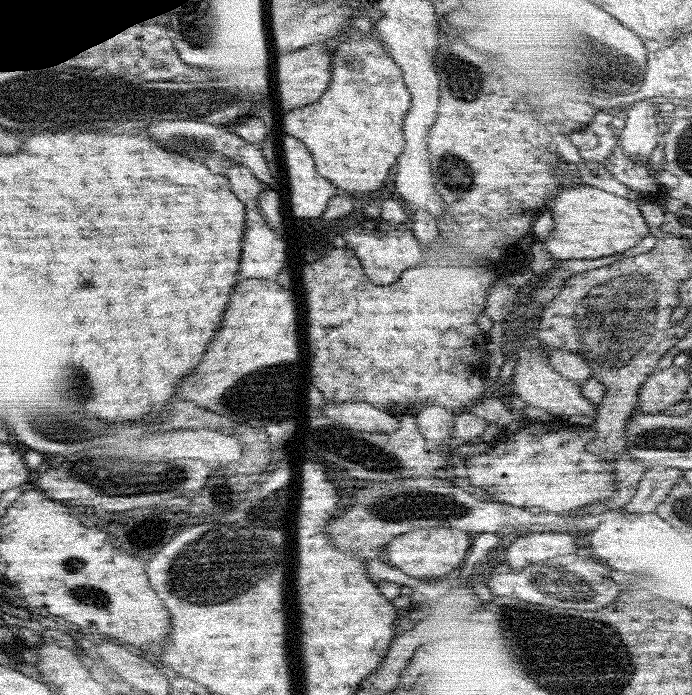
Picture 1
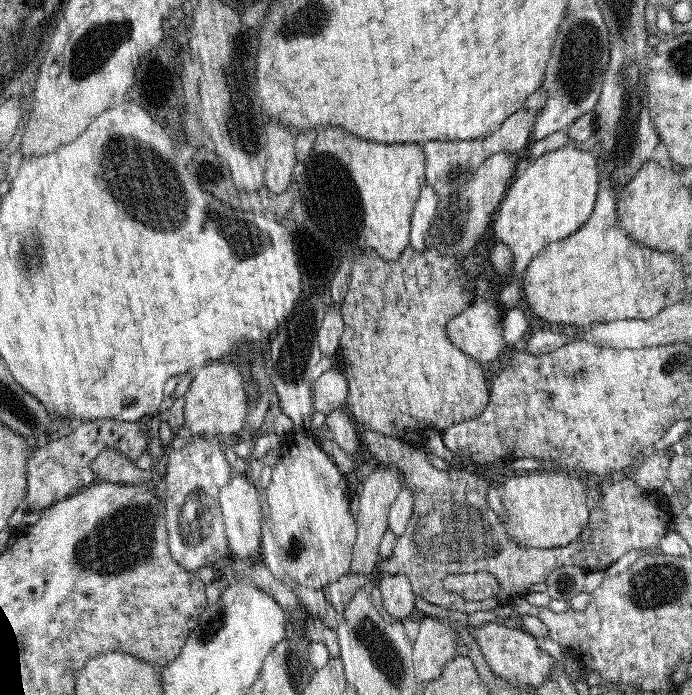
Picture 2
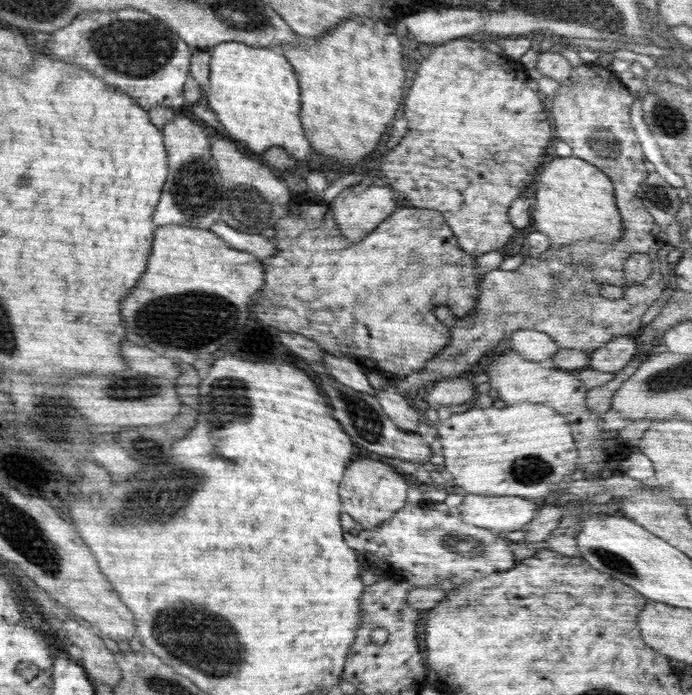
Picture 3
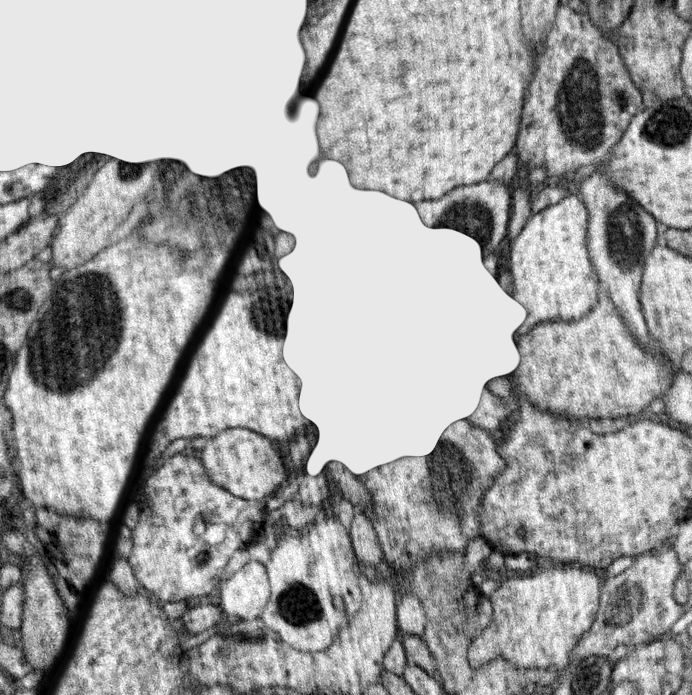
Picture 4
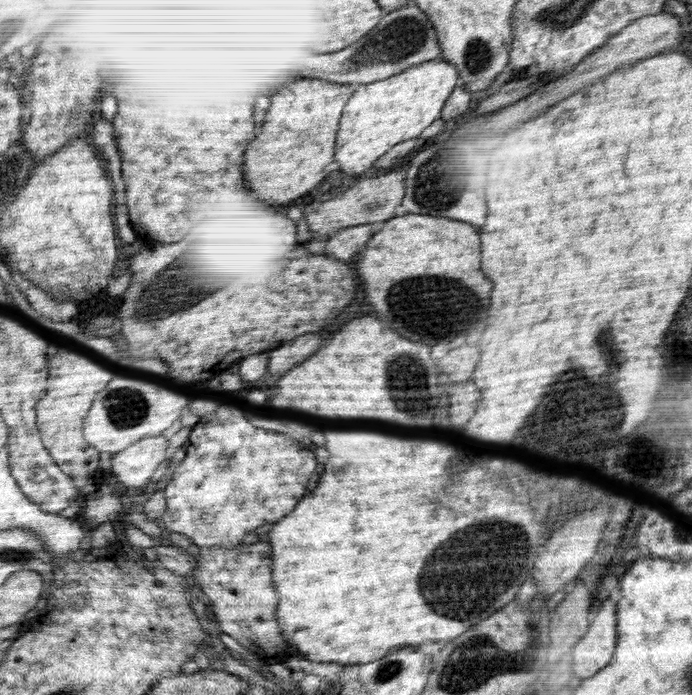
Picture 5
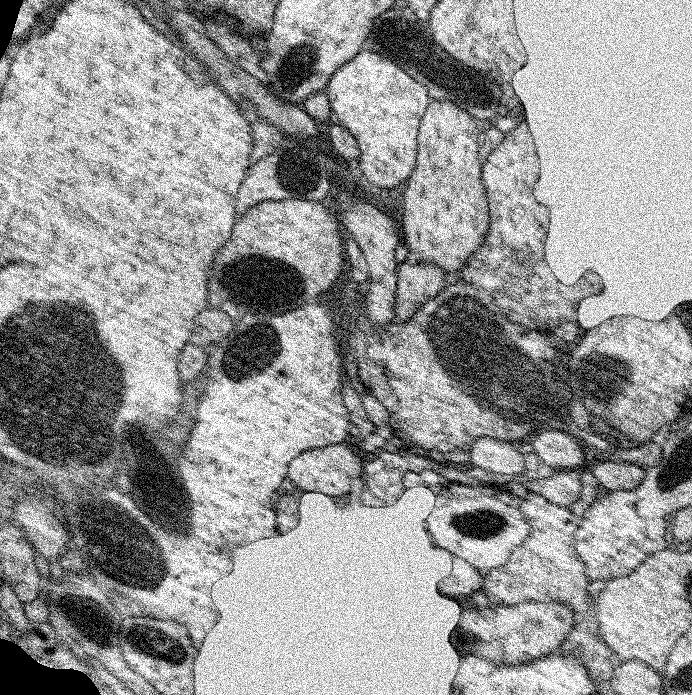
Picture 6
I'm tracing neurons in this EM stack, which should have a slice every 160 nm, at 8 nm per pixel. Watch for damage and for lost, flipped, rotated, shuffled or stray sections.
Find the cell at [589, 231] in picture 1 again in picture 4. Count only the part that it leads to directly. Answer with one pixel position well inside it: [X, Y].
[537, 621]

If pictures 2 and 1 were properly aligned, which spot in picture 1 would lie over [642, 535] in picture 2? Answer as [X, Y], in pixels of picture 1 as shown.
[649, 161]

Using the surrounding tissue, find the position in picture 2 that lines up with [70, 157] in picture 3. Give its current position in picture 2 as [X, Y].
[465, 36]

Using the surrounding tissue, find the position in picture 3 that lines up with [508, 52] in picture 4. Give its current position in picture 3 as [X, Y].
[58, 114]

